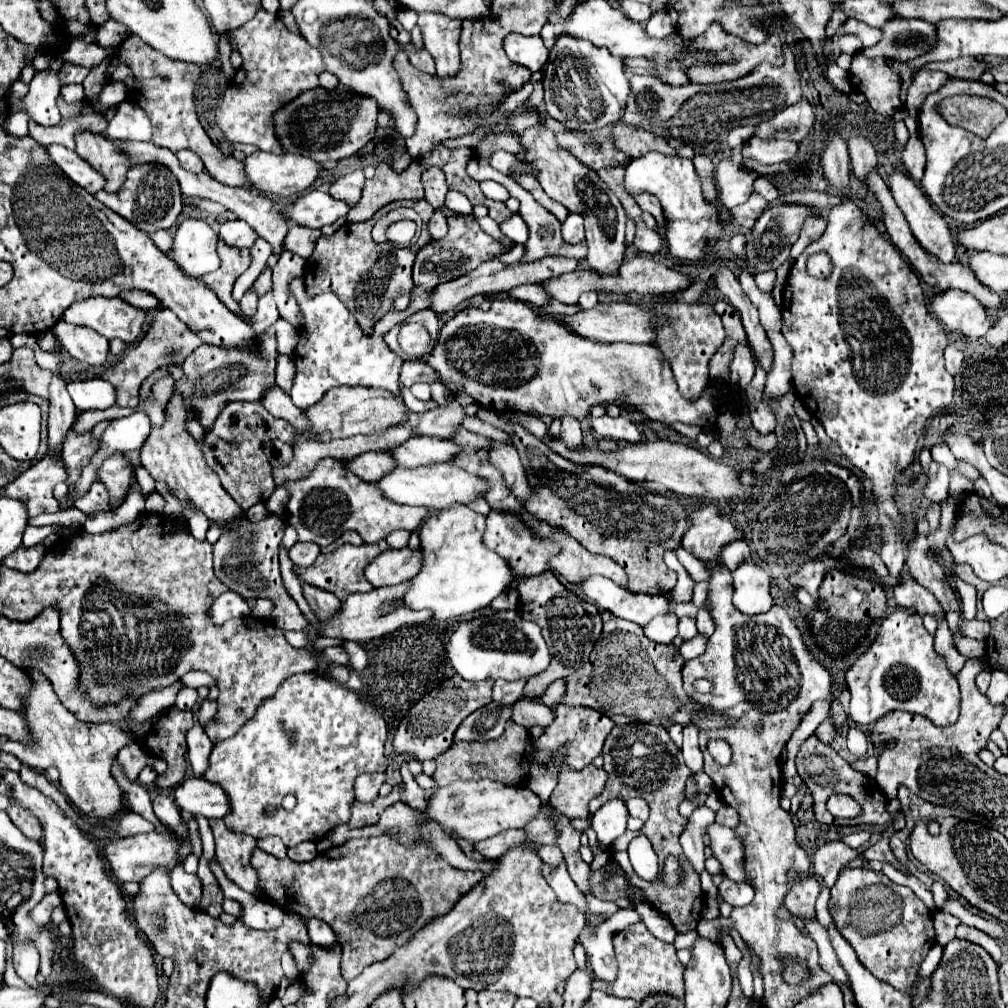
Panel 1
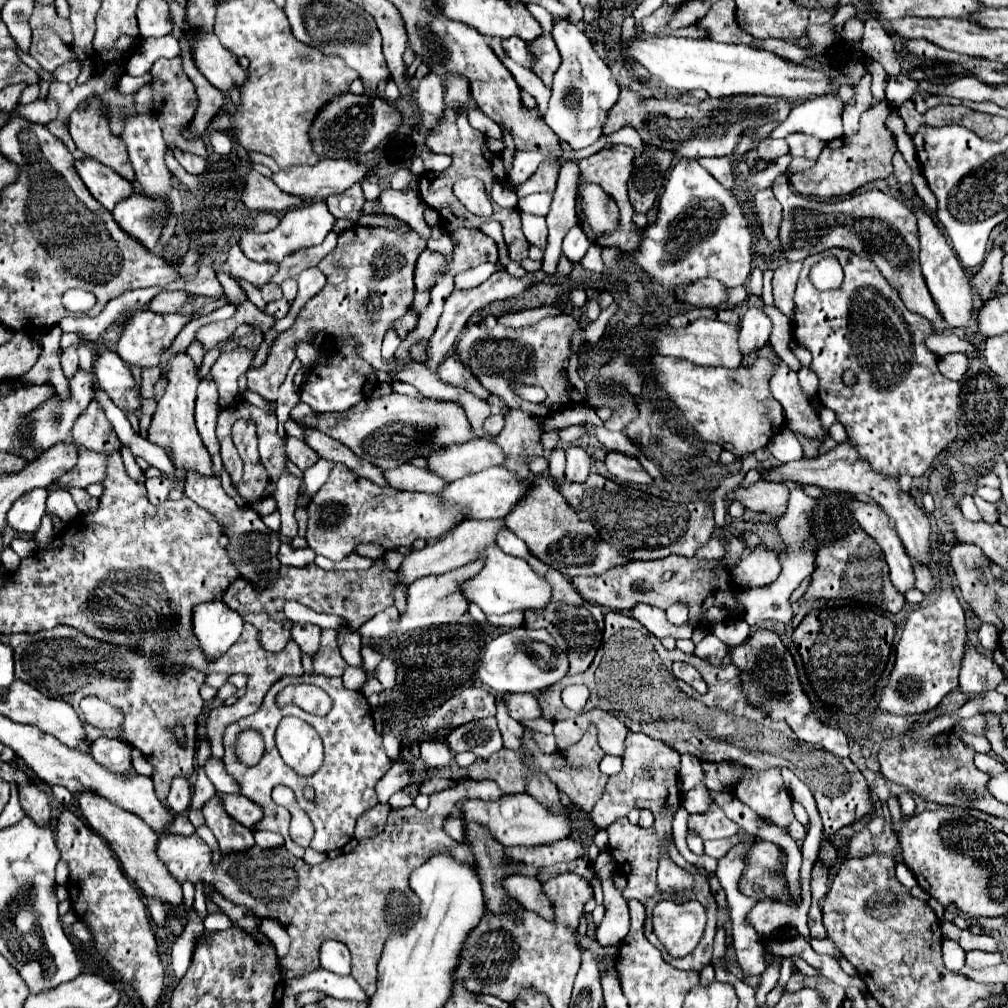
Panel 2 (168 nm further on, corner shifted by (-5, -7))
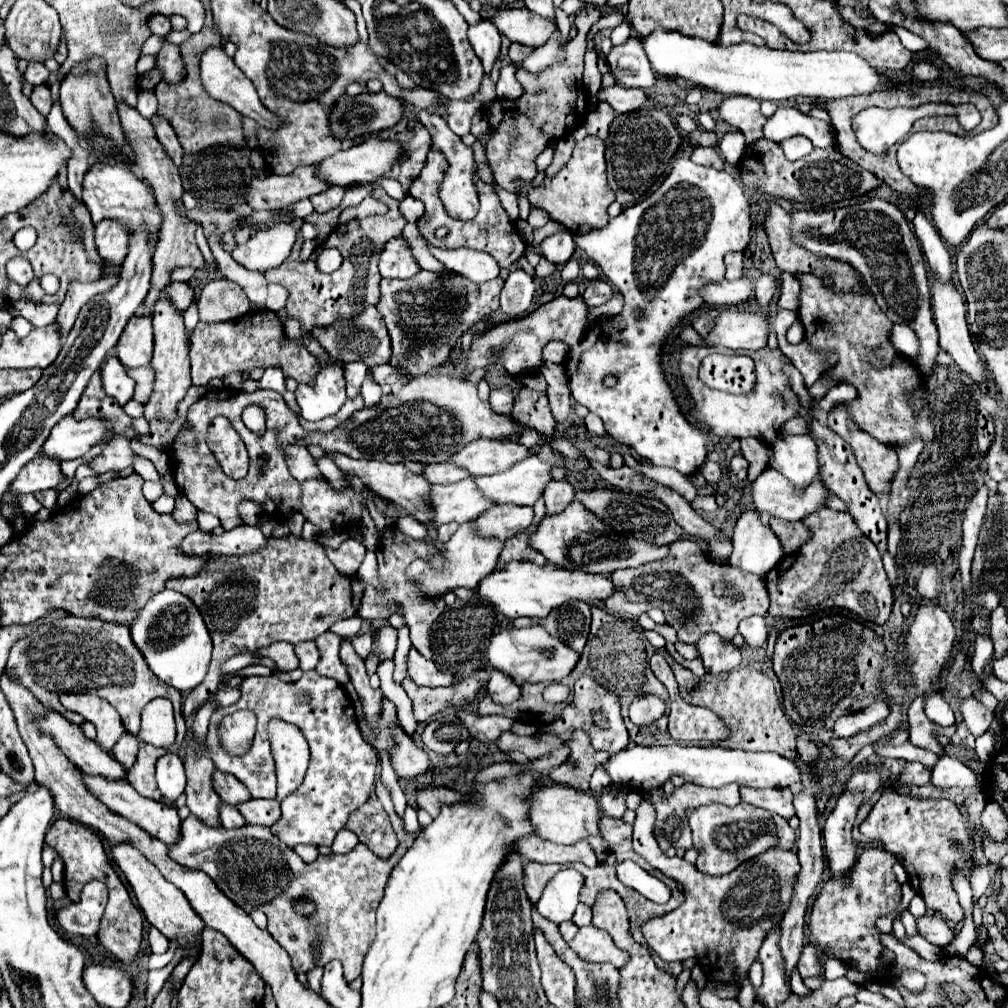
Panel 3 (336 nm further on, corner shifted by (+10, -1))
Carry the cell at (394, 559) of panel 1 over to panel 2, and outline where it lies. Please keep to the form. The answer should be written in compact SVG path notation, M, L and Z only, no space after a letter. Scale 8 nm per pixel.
M464 520L460 522L454 530L450 530L444 538L426 544L422 550L412 550L410 554L406 554L404 562L400 564L400 568L396 570L396 584L392 588L392 596L394 596L394 606L398 610L404 610L406 606L406 588L424 576L430 574L446 574L450 570L456 570L472 560L478 558L478 554L484 550L484 546L496 542L496 532L504 528L504 520Z

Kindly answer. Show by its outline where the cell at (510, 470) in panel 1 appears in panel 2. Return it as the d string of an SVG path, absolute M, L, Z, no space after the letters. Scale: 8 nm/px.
M534 474L532 478L536 478L536 490L532 490L532 494L528 494L520 506L514 506L512 514L508 514L504 520L506 526L526 542L528 550L540 562L558 568L566 578L602 574L612 566L628 562L618 550L612 550L612 546L600 540L596 528L590 522L578 520L576 512L566 504L566 500L544 474Z

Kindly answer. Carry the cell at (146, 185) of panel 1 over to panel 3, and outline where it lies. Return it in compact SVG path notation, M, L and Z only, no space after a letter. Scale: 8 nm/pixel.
M103 220L95 226L95 248L107 266L119 268L127 256L129 234L117 220Z

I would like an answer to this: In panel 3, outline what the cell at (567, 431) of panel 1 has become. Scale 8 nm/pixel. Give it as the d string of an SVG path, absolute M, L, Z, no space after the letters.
M551 480L543 492L547 514L563 512L573 500L573 486L567 480Z

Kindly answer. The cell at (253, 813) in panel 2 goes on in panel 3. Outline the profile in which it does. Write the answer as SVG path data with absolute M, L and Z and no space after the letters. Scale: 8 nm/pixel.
M249 800L237 808L247 824L261 824L271 828L281 820L281 800Z

